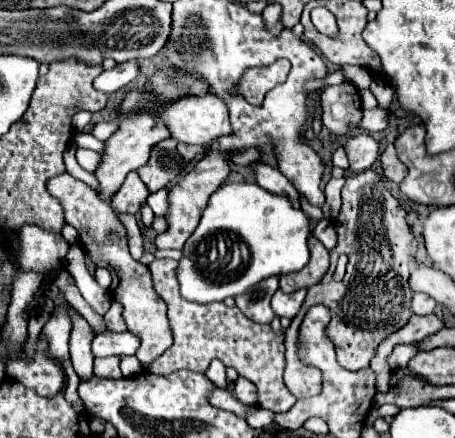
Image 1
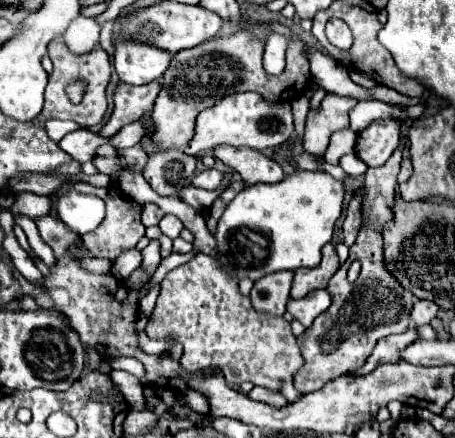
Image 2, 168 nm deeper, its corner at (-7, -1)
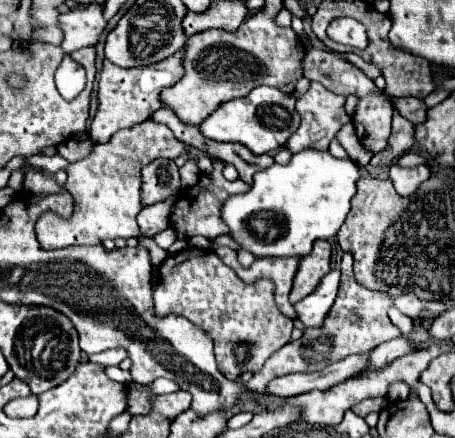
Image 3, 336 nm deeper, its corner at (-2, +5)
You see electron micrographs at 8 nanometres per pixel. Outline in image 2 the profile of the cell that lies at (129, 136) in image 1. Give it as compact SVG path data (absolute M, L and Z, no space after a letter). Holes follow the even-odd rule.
M270 22L268 30L288 38L286 70L280 76L272 76L262 68L264 40L254 36L250 30L236 30L230 36L214 36L194 48L174 54L168 70L160 80L162 90L156 98L154 114L150 116L150 124L156 128L152 142L160 148L182 148L194 136L196 116L232 92L254 90L268 98L268 102L292 102L300 98L312 80L308 60L304 56L306 44L280 22Z

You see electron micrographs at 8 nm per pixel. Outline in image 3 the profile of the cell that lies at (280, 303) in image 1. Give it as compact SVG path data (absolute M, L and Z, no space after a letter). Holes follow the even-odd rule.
M333 268L327 276L323 276L323 280L319 282L319 288L315 288L315 292L311 292L311 296L305 296L303 300L299 300L295 304L297 318L305 326L321 326L323 324L323 318L327 316L331 304L335 302L339 278L341 278L341 270Z

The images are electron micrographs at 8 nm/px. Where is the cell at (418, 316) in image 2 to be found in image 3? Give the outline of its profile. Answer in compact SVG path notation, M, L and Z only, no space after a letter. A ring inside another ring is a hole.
M411 294L397 296L393 304L395 304L405 316L409 316L409 318L419 318L421 312L423 312L423 302L421 302L417 296L411 296Z

